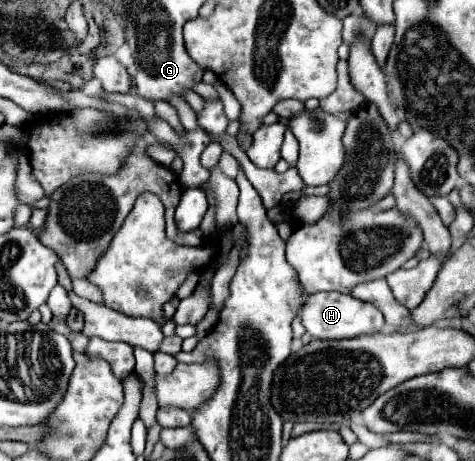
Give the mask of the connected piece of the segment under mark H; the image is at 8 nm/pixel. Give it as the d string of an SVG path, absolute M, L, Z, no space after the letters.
M318 292L308 296L304 308L300 310L302 324L312 338L338 340L338 338L356 338L362 334L376 334L384 328L384 318L378 308L368 302L360 302L350 294L338 292Z

